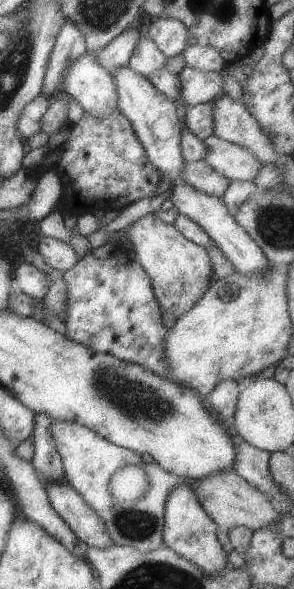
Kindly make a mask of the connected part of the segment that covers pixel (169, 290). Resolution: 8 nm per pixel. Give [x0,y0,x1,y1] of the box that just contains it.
[122,214,215,318]

